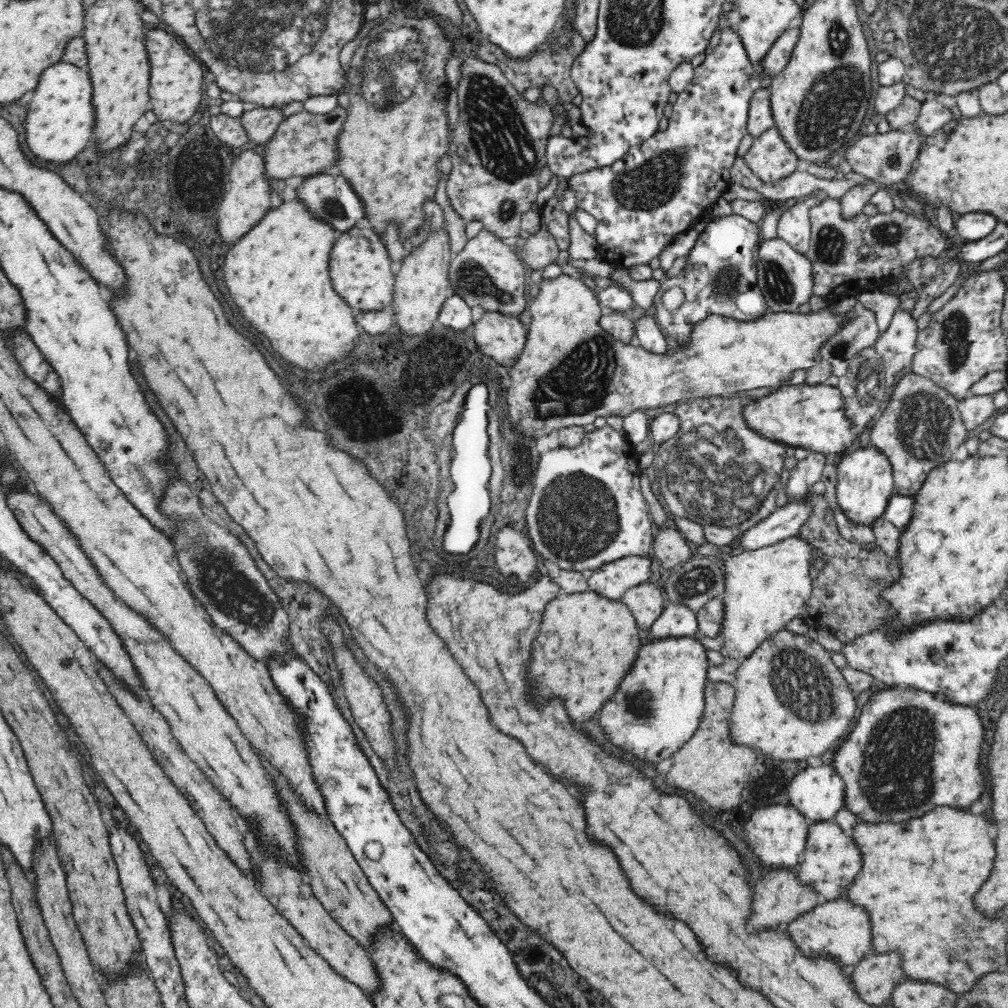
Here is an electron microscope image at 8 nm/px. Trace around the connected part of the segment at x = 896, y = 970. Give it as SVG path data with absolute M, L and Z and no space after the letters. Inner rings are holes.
M886 952L864 958L852 972L858 994L864 1002L878 1006L884 1004L892 990L906 979L902 958L898 952Z

